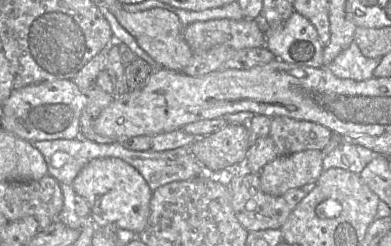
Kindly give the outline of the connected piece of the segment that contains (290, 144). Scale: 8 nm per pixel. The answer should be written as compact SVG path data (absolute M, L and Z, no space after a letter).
M278 116L271 119L269 136L279 156L282 156L305 150L322 151L330 142L333 132L319 123Z

